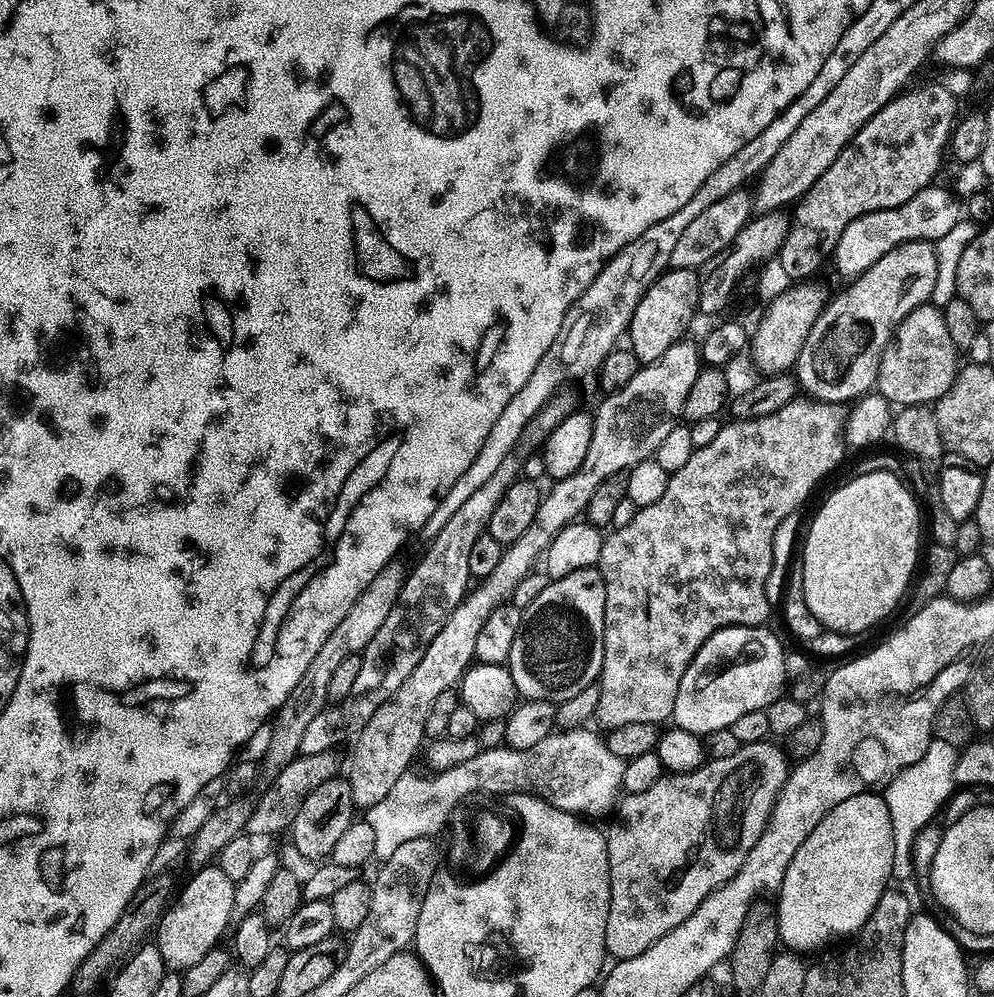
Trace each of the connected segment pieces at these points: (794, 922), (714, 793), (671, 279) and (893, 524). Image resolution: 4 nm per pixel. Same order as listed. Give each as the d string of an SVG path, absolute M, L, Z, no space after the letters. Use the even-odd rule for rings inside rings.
M875 791L863 792L846 802L838 802L810 830L810 838L798 846L798 854L790 858L782 886L778 890L780 904L775 905L776 925L780 931L780 944L785 949L797 954L812 952L839 936L851 937L859 932L861 926L870 918L878 898L889 887L888 880L893 879L892 863L894 862L894 826L890 826L890 810L883 795Z
M763 740L757 744L742 744L738 754L730 754L730 758L708 760L701 768L696 768L693 772L665 774L658 778L658 782L654 782L654 786L650 786L650 790L642 790L642 794L629 792L619 801L614 812L616 821L613 822L612 829L607 829L606 832L608 869L610 870L610 914L606 918L606 946L604 950L613 961L638 958L638 954L642 954L642 950L650 950L650 946L654 946L654 942L658 942L658 938L670 934L670 930L674 930L674 926L682 926L682 922L686 922L686 918L690 918L690 914L694 914L694 910L698 910L701 902L714 889L721 888L726 882L730 882L730 878L734 878L734 874L738 874L742 862L746 862L746 854L750 854L754 842L758 842L762 830L768 824L774 802L790 771L790 761L783 747L779 743L772 743L776 742Z
M668 268L661 272L659 278L652 281L652 285L644 291L638 306L634 310L632 320L628 324L626 333L627 343L632 352L639 358L641 365L653 364L670 346L674 346L679 340L685 339L688 327L692 324L692 319L698 316L700 306L700 273L696 268Z
M864 472L834 489L808 528L802 557L806 606L829 632L863 634L867 628L882 623L899 606L904 591L906 596L913 583L921 556L920 508L907 486L892 472Z

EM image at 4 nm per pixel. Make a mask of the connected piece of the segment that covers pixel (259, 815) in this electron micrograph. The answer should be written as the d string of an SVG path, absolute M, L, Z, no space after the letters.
M333 750L322 754L310 754L309 756L297 756L286 770L282 770L267 785L268 789L257 799L252 806L252 813L248 819L246 829L249 836L254 834L266 834L273 838L279 837L279 832L287 833L291 829L294 818L298 818L298 810L302 810L302 802L306 802L306 797L310 795L310 790L318 790L322 782L335 780L342 772L341 753Z

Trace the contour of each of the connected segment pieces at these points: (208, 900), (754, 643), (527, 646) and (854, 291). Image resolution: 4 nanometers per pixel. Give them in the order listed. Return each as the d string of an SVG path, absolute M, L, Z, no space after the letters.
M219 866L198 868L191 875L192 877L185 882L184 889L181 892L179 889L175 893L174 899L165 908L159 924L154 929L154 943L162 954L165 969L181 974L190 966L196 965L206 954L210 954L210 950L221 943L220 938L223 936L224 931L229 931L237 883L237 881L226 878L226 874L222 874Z
M736 624L715 632L698 654L694 654L686 674L682 674L671 723L703 738L714 730L731 728L741 714L764 710L770 702L785 695L790 680L784 661L786 647L770 629L768 626L747 628Z
M599 567L574 570L566 578L549 580L546 590L530 602L520 613L518 634L514 634L514 646L510 646L510 658L506 667L514 678L517 693L524 700L545 700L551 704L566 702L597 683L604 661L604 615L606 614L606 582Z
M915 240L900 244L894 250L882 254L874 266L851 281L849 288L840 292L840 297L829 299L824 305L824 312L814 322L810 334L806 334L806 342L802 342L802 350L794 365L794 375L799 387L804 388L813 400L826 400L831 404L844 404L873 391L878 374L880 359L884 348L892 339L893 332L919 304L927 304L933 299L932 291L936 288L936 279L940 276L940 264L936 261L936 252L927 240Z

